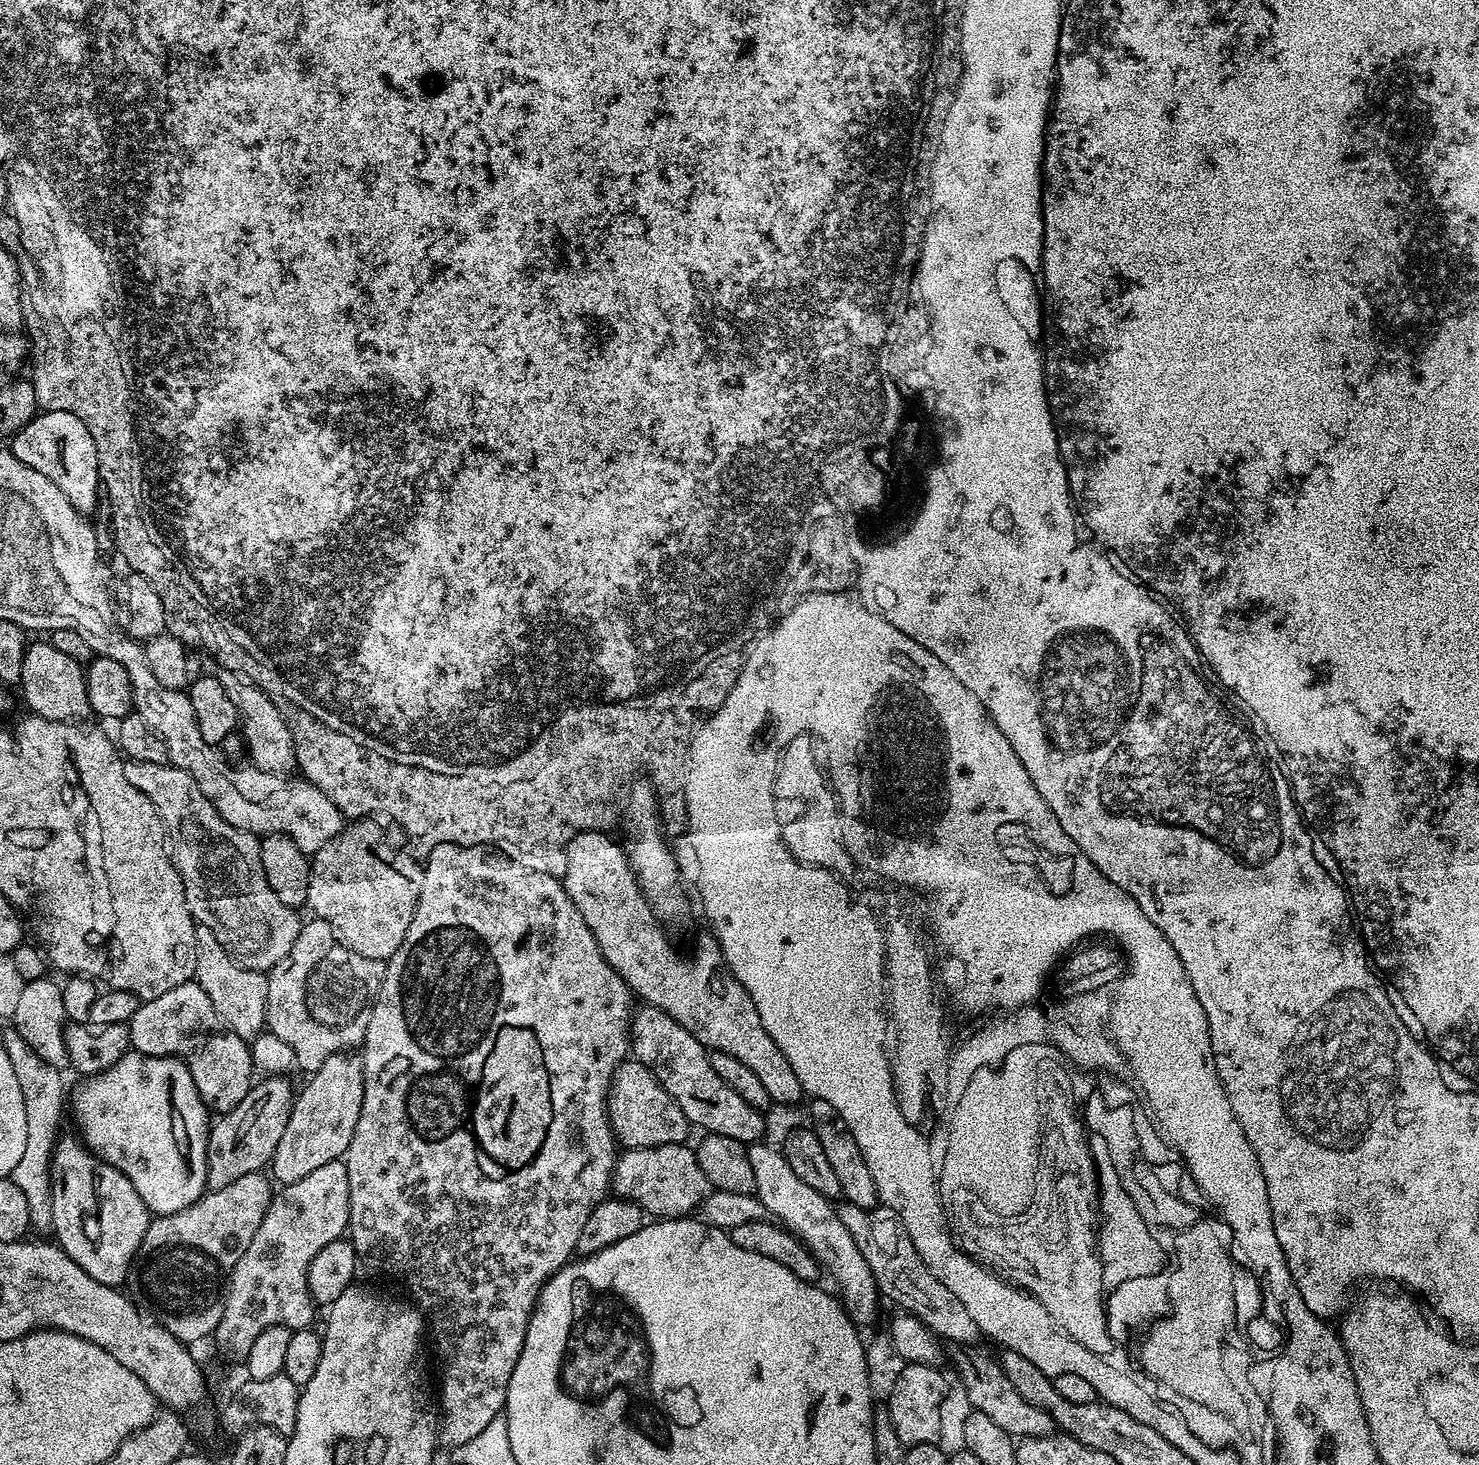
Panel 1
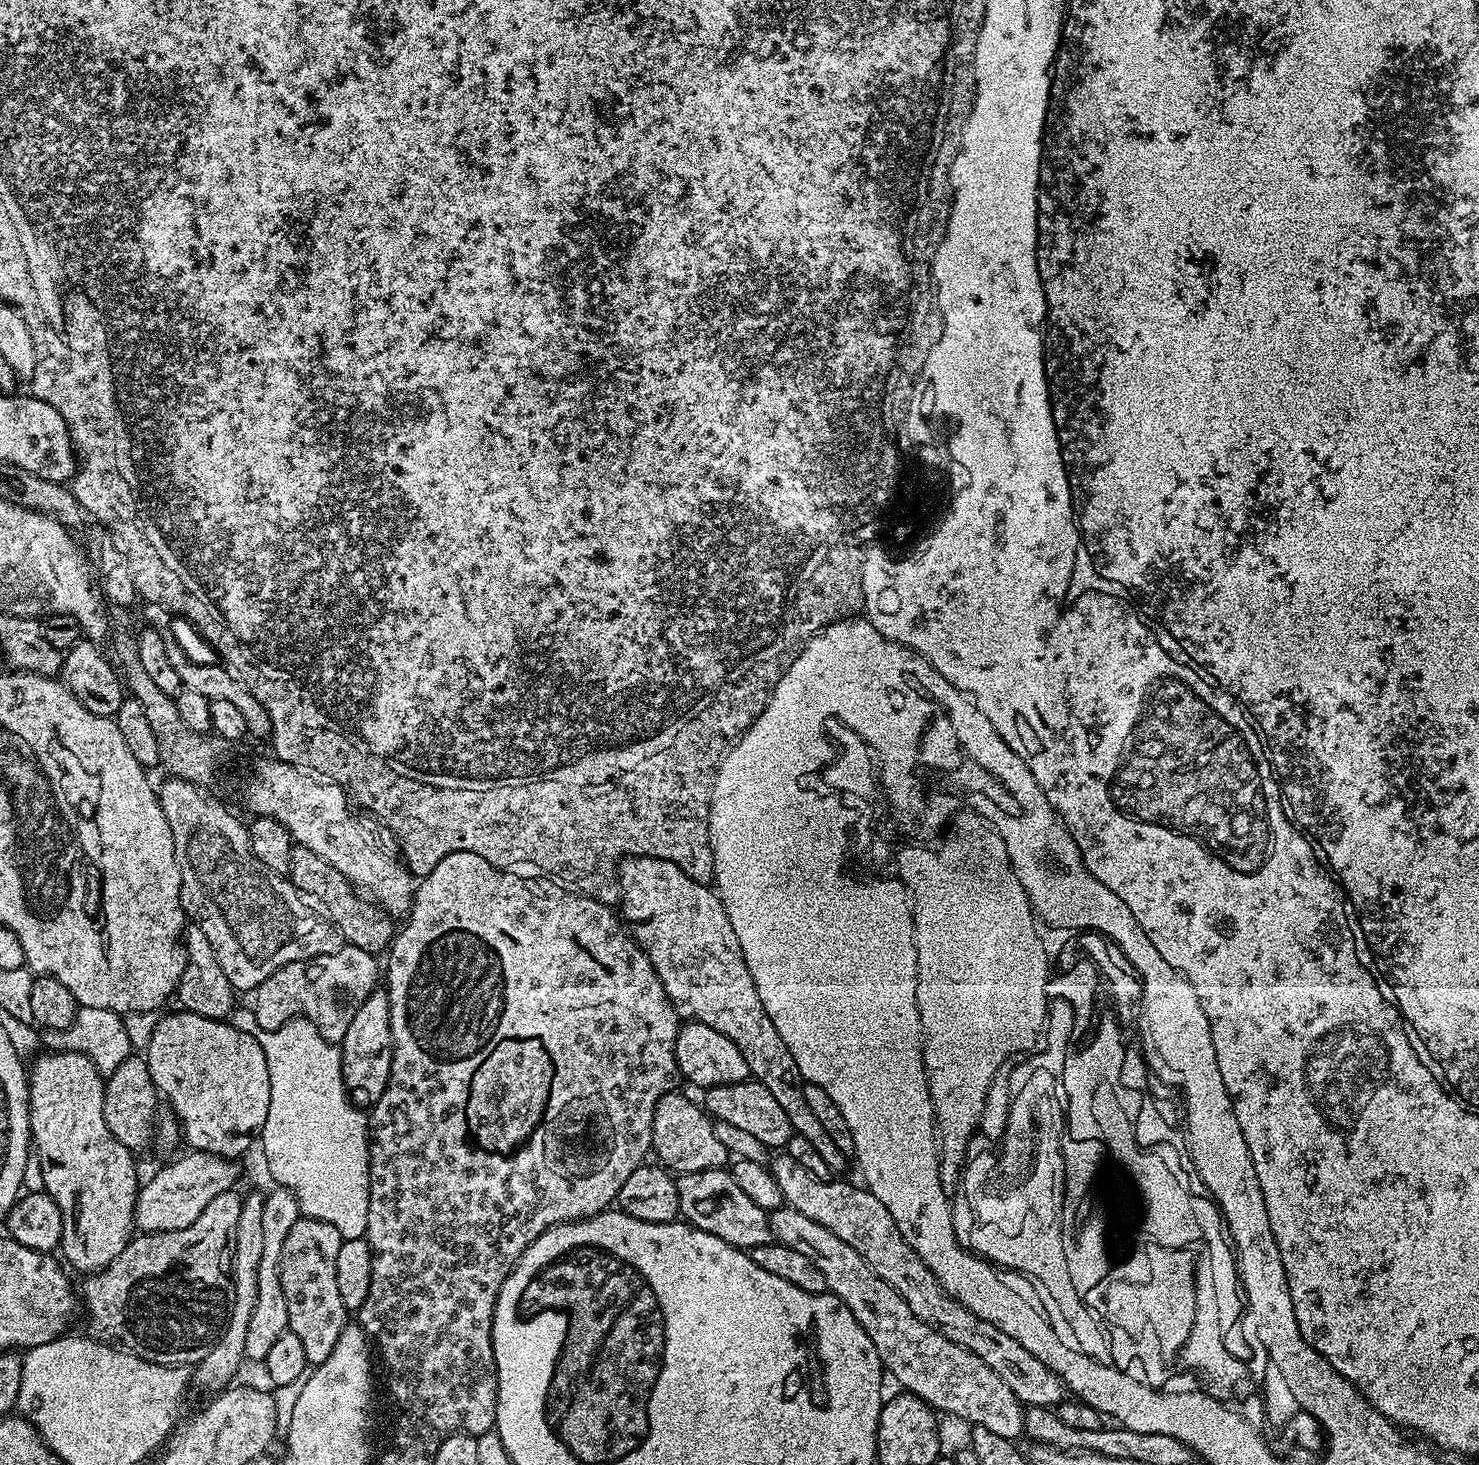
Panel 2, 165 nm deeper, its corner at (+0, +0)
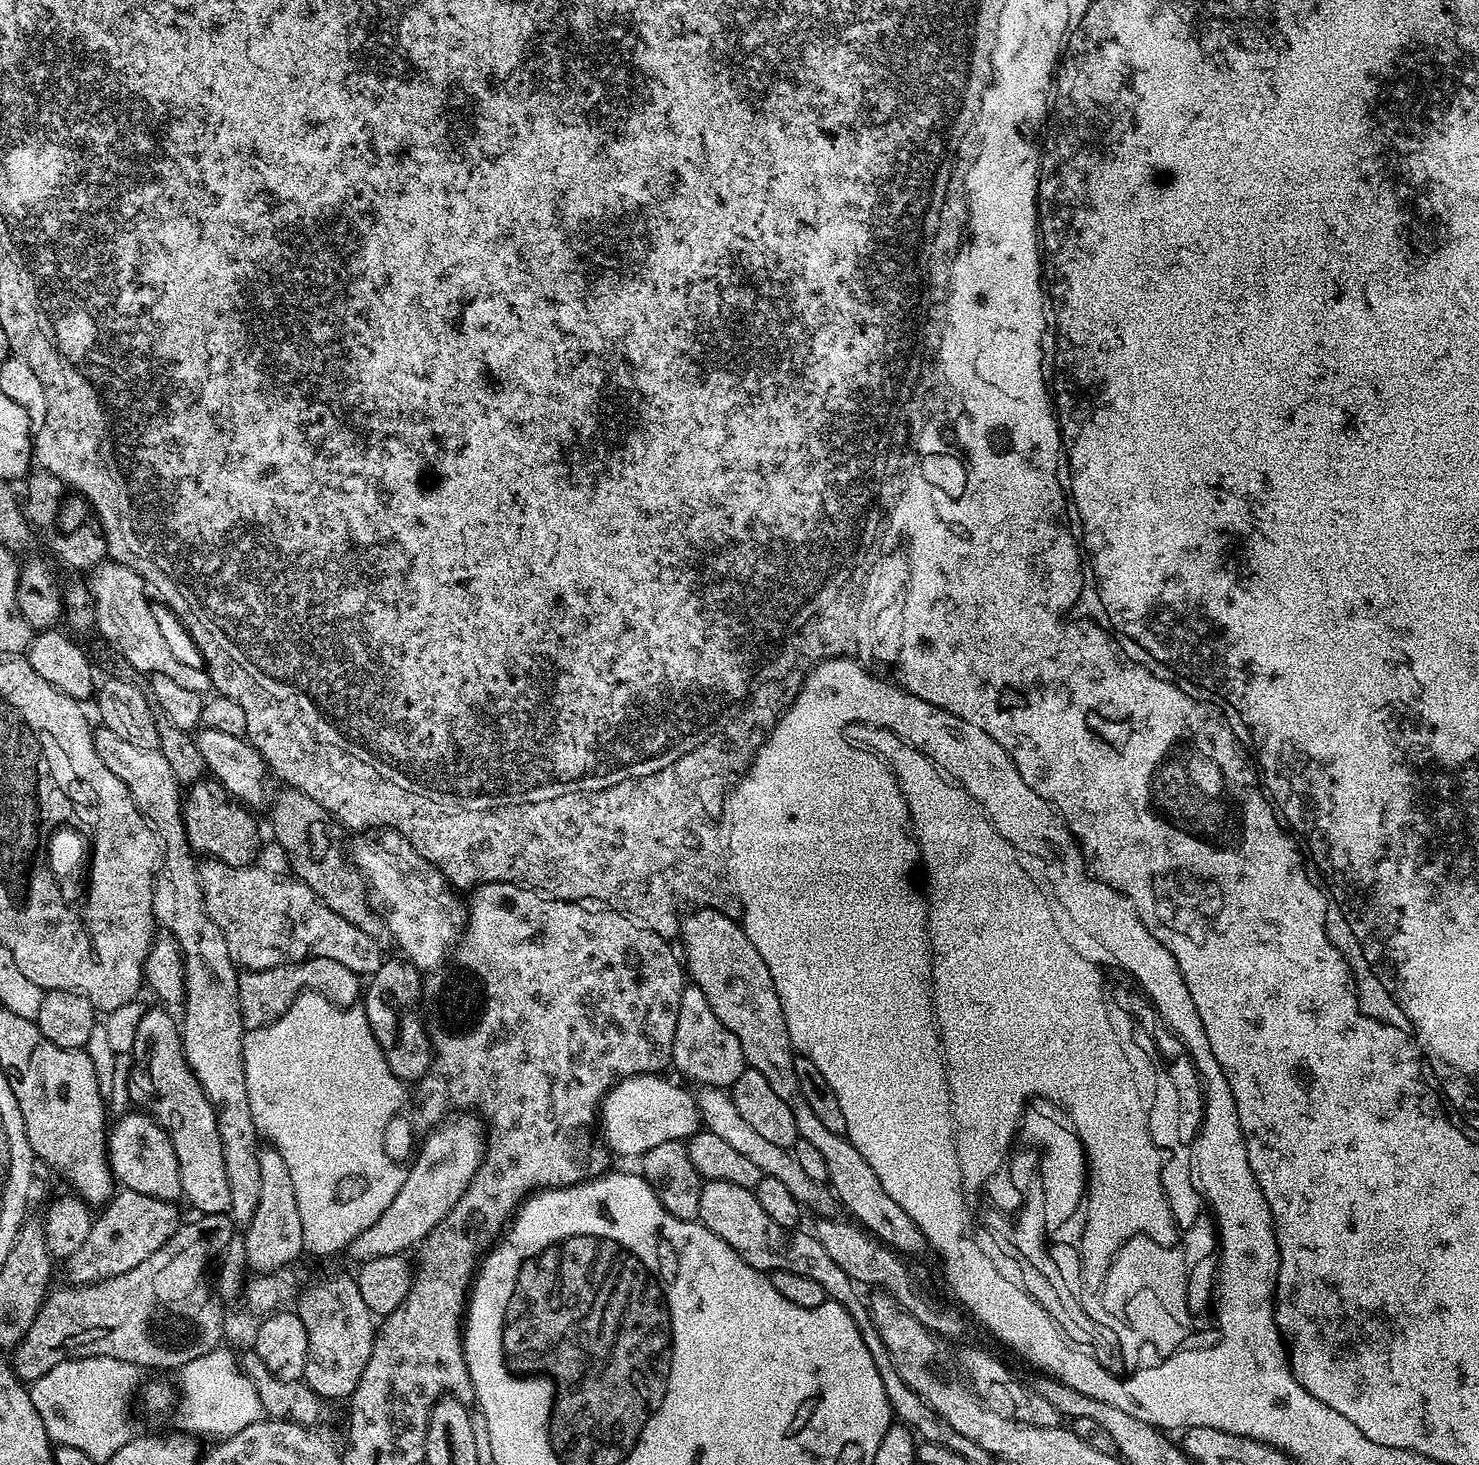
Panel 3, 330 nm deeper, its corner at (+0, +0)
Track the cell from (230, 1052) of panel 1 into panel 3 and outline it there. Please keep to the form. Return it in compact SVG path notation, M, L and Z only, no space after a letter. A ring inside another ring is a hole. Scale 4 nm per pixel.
M163 1007L148 1008L138 1024L136 1044L131 1055L136 1056L128 1092L137 1109L153 1116L168 1132L178 1154L178 1170L182 1178L182 1193L205 1216L223 1216L230 1206L230 1182L226 1182L226 1158L218 1132L216 1111L206 1098L198 1078L184 1057L184 1041L178 1020Z

